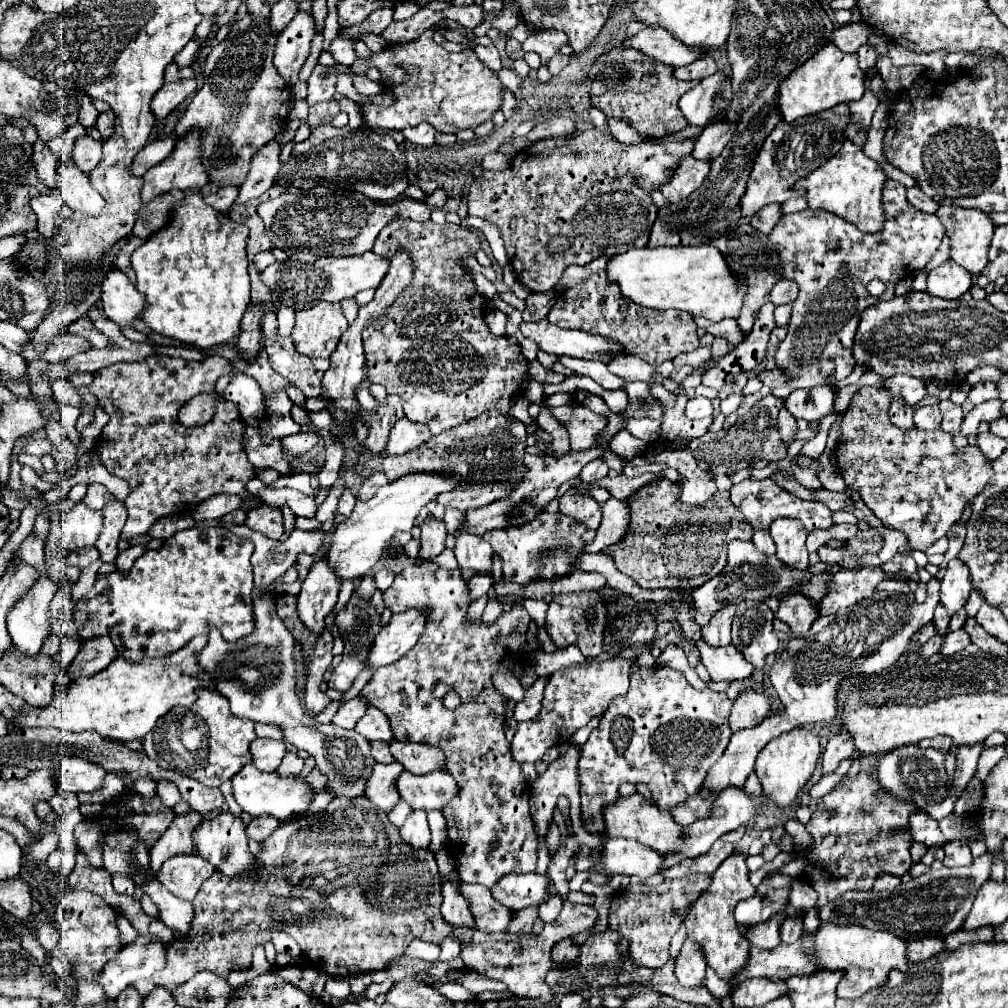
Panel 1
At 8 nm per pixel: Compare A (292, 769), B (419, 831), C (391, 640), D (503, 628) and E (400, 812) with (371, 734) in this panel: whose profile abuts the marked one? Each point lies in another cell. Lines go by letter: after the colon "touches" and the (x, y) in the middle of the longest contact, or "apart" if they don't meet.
A: apart
B: apart
C: apart
D: touches (386, 718)
E: apart

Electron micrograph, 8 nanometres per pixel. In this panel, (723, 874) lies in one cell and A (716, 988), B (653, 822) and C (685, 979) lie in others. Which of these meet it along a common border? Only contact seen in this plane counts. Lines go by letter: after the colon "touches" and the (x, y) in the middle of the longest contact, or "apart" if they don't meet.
A: touches (718, 976)
B: apart
C: touches (701, 949)

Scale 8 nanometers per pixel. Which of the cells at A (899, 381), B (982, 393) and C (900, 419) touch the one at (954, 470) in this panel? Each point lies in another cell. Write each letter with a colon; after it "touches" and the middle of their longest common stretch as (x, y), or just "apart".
A: touches (885, 392)
B: apart
C: touches (894, 423)

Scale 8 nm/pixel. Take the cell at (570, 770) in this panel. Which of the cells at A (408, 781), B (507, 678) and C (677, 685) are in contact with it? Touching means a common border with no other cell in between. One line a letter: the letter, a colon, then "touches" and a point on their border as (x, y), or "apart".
A: apart
B: apart
C: touches (580, 800)

